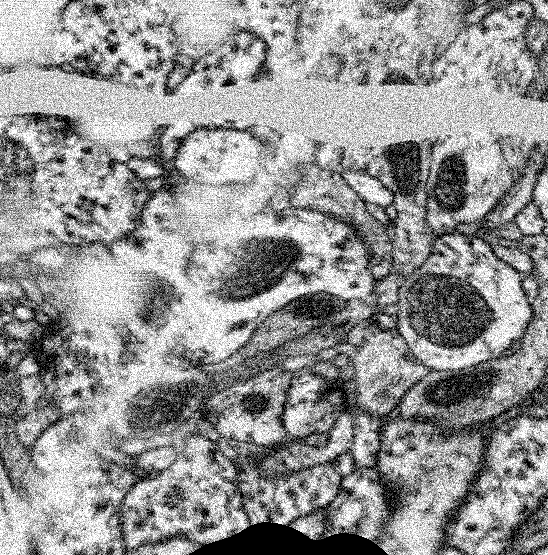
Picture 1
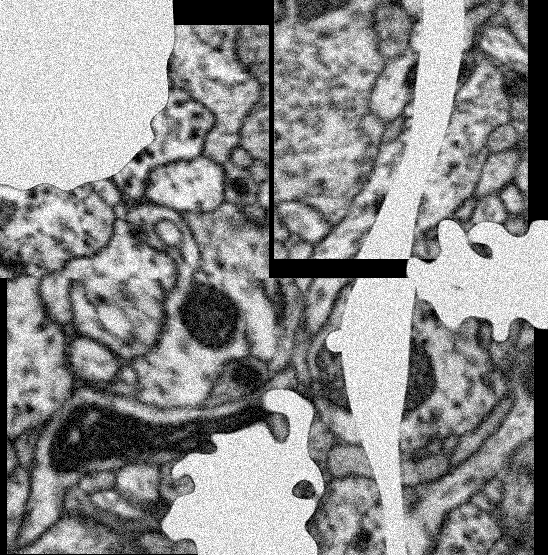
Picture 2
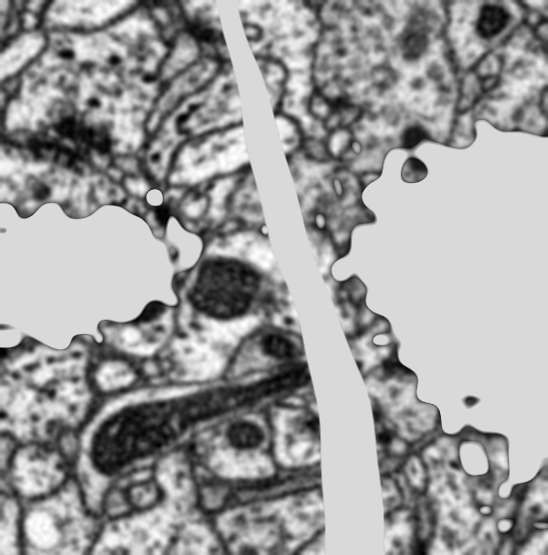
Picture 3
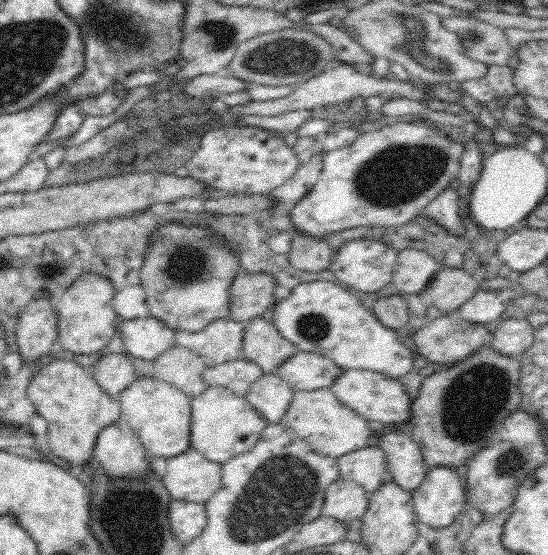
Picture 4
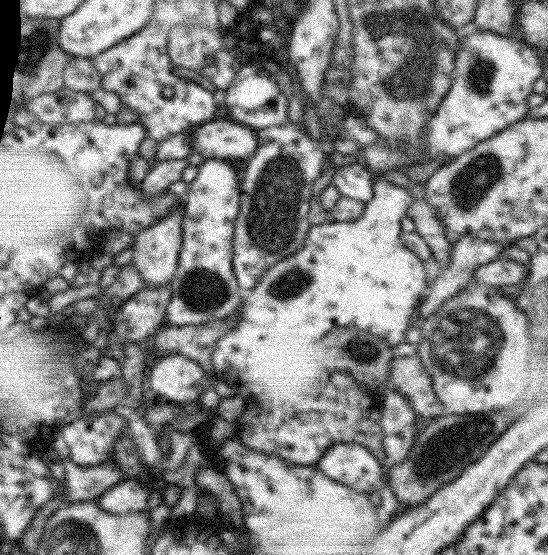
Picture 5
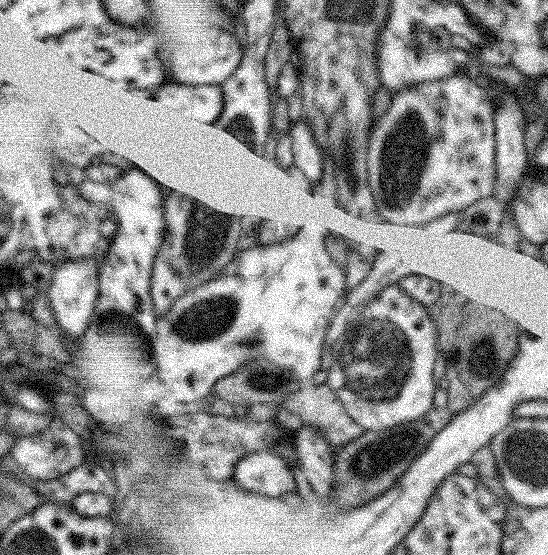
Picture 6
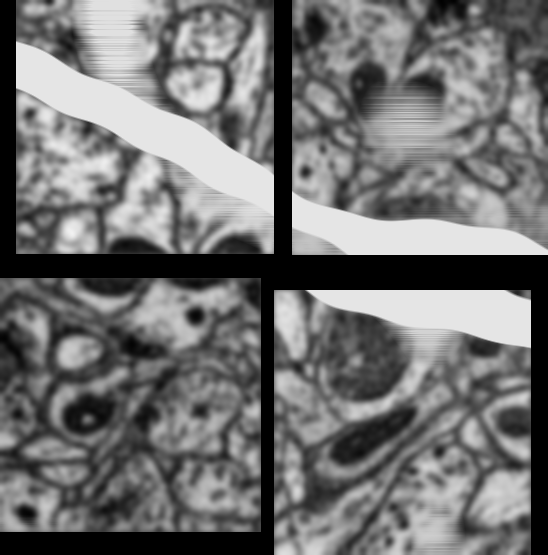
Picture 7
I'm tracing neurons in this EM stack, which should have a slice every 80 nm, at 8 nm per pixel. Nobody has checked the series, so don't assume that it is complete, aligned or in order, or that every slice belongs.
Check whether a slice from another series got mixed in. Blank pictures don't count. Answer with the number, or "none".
4

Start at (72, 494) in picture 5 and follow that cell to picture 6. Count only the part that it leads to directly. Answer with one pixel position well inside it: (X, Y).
(90, 477)

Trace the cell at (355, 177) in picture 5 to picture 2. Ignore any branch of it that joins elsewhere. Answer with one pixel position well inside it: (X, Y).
(300, 219)

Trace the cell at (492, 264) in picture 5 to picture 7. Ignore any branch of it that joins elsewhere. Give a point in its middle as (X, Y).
(490, 173)

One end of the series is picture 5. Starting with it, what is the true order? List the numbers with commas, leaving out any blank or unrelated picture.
5, 6, 7, 1, 3, 2

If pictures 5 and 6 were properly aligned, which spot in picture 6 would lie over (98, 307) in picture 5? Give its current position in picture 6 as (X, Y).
(19, 336)

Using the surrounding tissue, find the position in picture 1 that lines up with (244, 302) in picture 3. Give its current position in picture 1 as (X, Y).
(264, 280)

